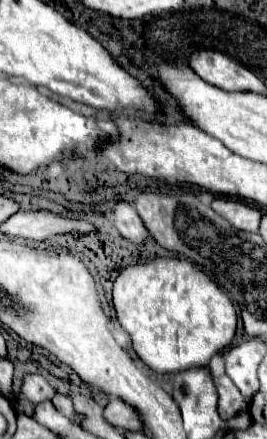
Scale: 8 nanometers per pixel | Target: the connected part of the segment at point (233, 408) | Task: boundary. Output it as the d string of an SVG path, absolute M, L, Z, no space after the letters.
M228 375L214 379L216 391L218 391L218 413L222 419L234 417L242 407L246 407L246 399L240 395L238 387L230 381Z

